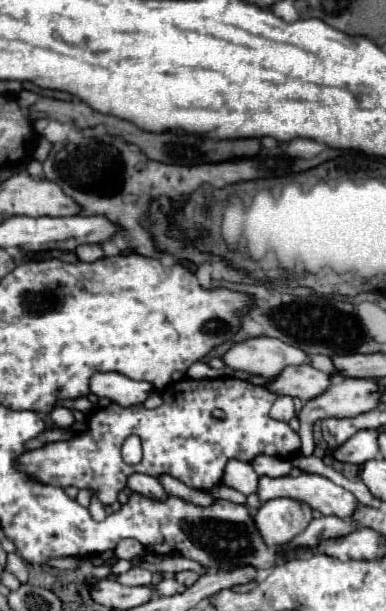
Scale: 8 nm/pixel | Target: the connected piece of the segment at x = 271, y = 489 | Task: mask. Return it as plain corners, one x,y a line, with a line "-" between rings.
301,473
299,477
291,477
291,475
283,475
283,477
267,477
267,475
261,475
259,477
259,485
257,485
257,495
259,495
259,501
265,503
269,499
275,499
275,497
291,497
291,499
299,499
303,503
307,503
311,509
319,511
321,515
337,515
341,519
347,519
351,517
351,513
355,511
357,507
357,499
353,497
353,493
349,493
347,489
335,485
333,481
329,481
327,477
323,475
313,475
313,473

